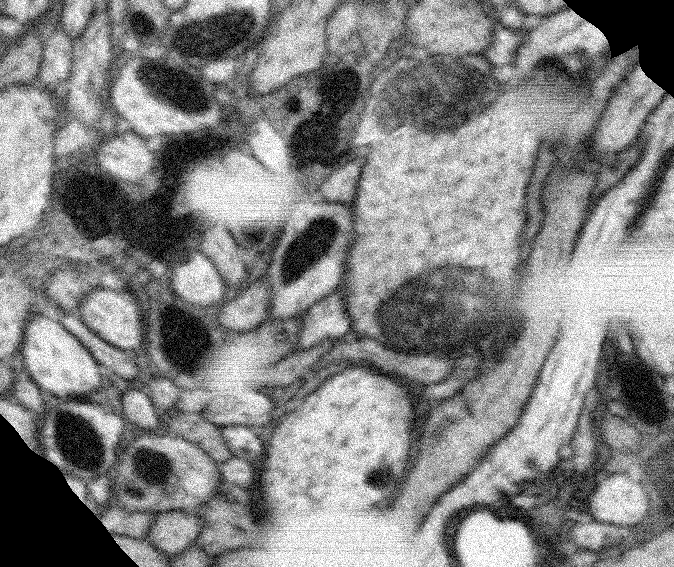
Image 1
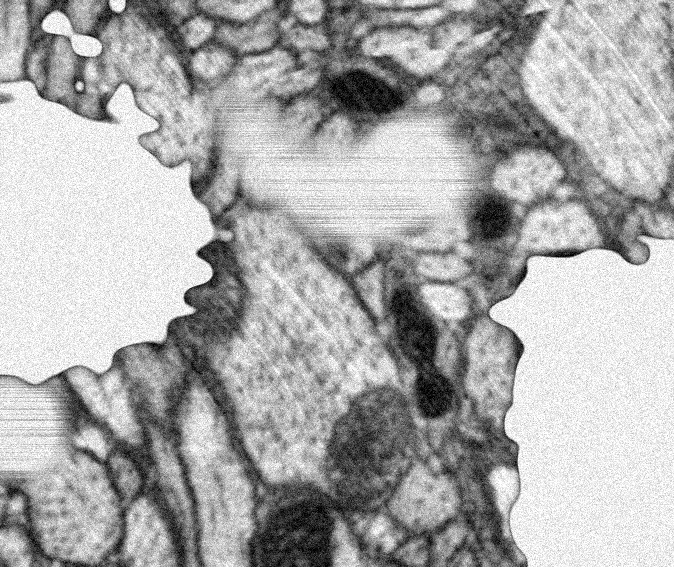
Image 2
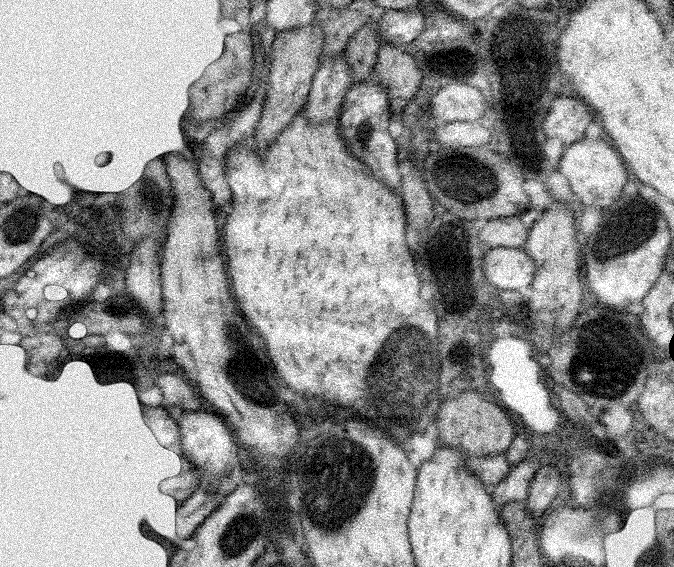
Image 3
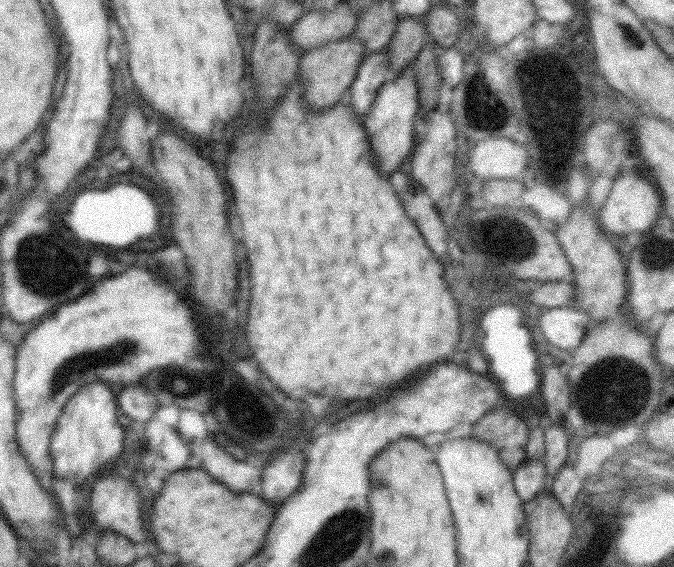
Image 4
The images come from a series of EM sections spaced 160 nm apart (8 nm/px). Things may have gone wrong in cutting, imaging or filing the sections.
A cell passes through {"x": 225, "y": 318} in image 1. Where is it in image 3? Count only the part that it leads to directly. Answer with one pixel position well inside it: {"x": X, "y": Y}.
{"x": 396, "y": 71}

